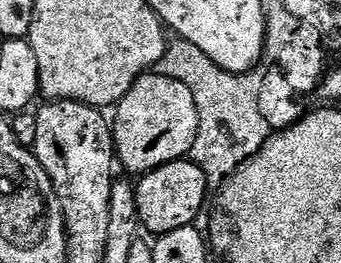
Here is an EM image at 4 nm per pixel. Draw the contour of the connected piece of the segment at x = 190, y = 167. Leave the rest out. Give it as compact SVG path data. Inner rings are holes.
M184 157L148 171L138 180L135 188L137 213L144 232L152 231L158 237L173 233L173 229L190 227L200 218L203 204L207 202L209 184L205 173L190 158Z

